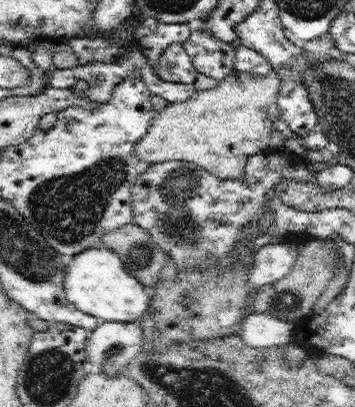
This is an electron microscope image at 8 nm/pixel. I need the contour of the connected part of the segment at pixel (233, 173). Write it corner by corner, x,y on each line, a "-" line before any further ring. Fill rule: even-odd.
272,68
271,72
267,76
257,76
252,72
241,72
239,70
233,71
229,76
226,76
221,82
211,89
205,89
196,91
191,98
188,98
185,102
169,103
165,108
157,111
155,116
151,119
149,130
139,139
139,142
135,145
134,155
143,162
149,162
149,164
157,164
157,162
167,161
189,161
208,170
211,174
214,174
219,179
239,179
244,173
244,168
249,157
257,154
259,151
269,149
269,139
271,138
272,124
275,120
280,118
280,112
276,103
278,94
281,90
281,77
280,72
276,68

